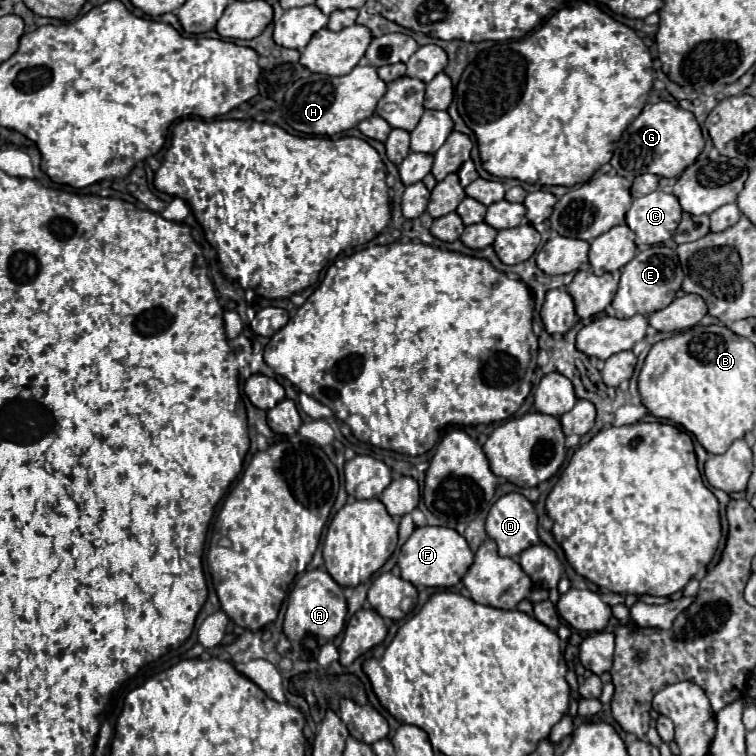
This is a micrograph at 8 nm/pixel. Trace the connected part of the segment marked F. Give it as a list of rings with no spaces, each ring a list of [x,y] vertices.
[[[422,526],[412,532],[406,544],[400,548],[398,566],[402,570],[402,578],[414,586],[428,586],[428,588],[452,588],[456,586],[462,576],[468,572],[474,554],[468,542],[452,528],[442,526]]]

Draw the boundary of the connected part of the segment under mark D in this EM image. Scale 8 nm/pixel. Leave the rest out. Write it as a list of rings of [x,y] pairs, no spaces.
[[[516,492],[494,502],[486,518],[486,532],[498,544],[498,554],[510,558],[540,542],[534,506],[526,496]]]

